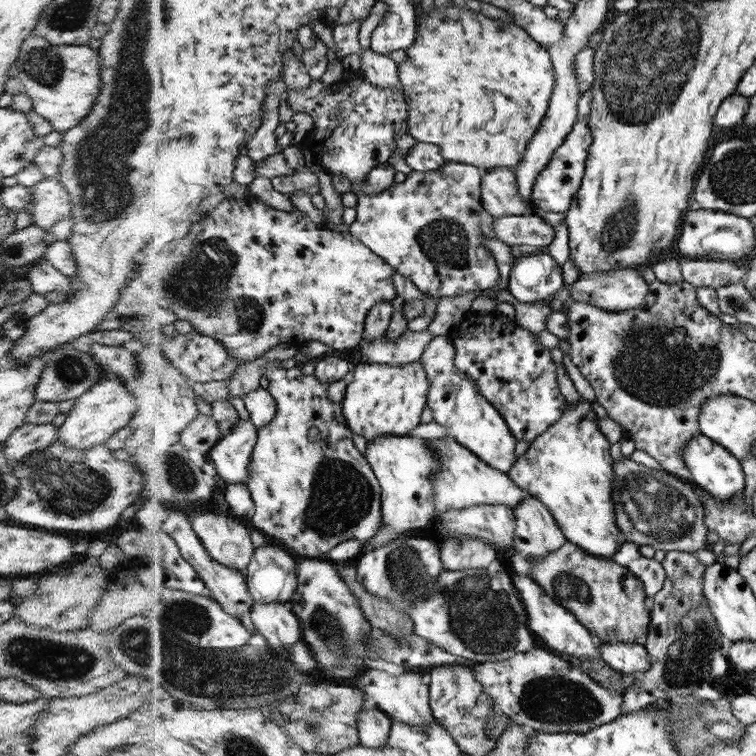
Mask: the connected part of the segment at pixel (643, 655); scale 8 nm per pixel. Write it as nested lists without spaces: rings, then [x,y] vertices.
[[[598,641],[598,645],[602,660],[616,671],[630,674],[638,671],[646,672],[652,667],[646,647],[636,641],[617,643]]]

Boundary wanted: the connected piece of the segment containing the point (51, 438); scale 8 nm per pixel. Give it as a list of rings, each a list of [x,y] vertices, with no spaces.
[[[25,422],[8,437],[5,456],[10,466],[24,461],[28,454],[48,448],[58,440],[59,427],[52,423],[32,424]]]

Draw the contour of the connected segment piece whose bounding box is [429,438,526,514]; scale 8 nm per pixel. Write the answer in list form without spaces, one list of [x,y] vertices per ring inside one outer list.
[[[442,438],[429,440],[429,444],[440,456],[440,465],[438,465],[440,470],[434,475],[435,480],[433,481],[437,514],[448,512],[448,510],[464,510],[478,505],[498,504],[516,508],[516,505],[522,504],[522,501],[525,500],[526,491],[519,487],[508,473],[482,461],[468,447],[454,440],[443,440]]]

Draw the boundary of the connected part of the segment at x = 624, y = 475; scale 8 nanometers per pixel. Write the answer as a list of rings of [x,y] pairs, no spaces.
[[[628,456],[620,458],[619,460],[614,461],[614,476],[616,480],[612,480],[612,504],[614,504],[614,512],[616,512],[616,526],[624,534],[626,542],[637,543],[639,546],[653,546],[655,550],[665,550],[665,551],[682,551],[694,553],[703,548],[713,548],[713,545],[709,545],[706,536],[708,534],[708,526],[706,526],[705,519],[705,510],[703,509],[703,504],[701,503],[698,495],[692,484],[666,472],[664,469],[652,469],[648,468],[642,464],[638,464],[630,459]]]

